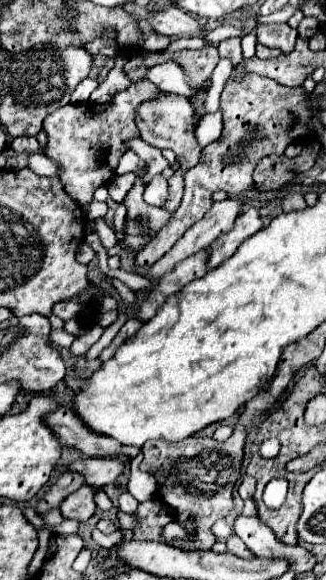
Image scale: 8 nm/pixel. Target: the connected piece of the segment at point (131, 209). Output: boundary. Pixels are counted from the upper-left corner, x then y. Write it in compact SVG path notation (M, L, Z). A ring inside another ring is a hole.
M140 173L136 177L134 187L128 191L128 195L124 197L124 205L126 205L126 233L128 235L146 235L152 231L160 231L170 217L174 215L168 209L162 207L150 207L144 203L142 199L142 189L146 187L144 183L144 173ZM156 225L156 229L154 229Z

